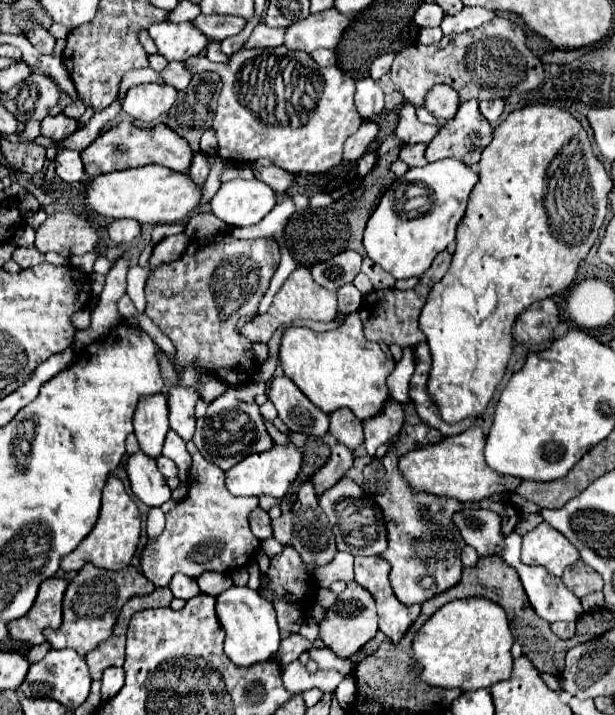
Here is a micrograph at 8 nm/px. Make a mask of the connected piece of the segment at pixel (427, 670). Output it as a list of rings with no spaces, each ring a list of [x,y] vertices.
[[[487,598],[453,600],[439,608],[415,634],[413,662],[419,666],[419,678],[437,688],[479,690],[511,676],[513,634],[507,614],[499,604]]]

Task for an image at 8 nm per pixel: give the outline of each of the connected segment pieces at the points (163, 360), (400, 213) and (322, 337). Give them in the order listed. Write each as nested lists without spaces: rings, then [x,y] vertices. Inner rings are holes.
[[[157,352],[157,360],[159,360],[159,366],[161,366],[161,376],[163,376],[165,384],[171,388],[171,384],[175,384],[175,380],[179,380],[179,376],[175,374],[173,364],[171,364],[171,360],[165,352]]]
[[[453,158],[439,160],[423,168],[409,168],[409,172],[403,178],[397,178],[395,184],[383,194],[377,210],[367,222],[363,238],[367,256],[397,280],[411,276],[419,278],[431,266],[433,258],[455,240],[455,228],[465,214],[469,194],[477,180],[479,176],[471,168]],[[421,182],[423,196],[407,192],[397,194],[401,184]]]
[[[351,312],[341,326],[329,332],[313,332],[309,328],[291,326],[283,332],[279,360],[287,378],[325,414],[339,408],[351,408],[351,412],[363,422],[383,412],[389,400],[387,376],[395,368],[391,354],[385,354],[377,342],[363,336],[363,324],[359,312]]]

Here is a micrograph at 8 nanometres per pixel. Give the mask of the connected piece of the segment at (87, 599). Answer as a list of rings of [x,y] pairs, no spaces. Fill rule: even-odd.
[[[85,564],[79,574],[69,584],[65,598],[63,598],[63,624],[57,630],[45,630],[45,640],[51,648],[73,648],[81,656],[91,652],[99,642],[107,640],[113,634],[113,624],[117,620],[117,590],[119,588],[119,610],[123,604],[133,596],[147,596],[155,590],[155,586],[139,572],[137,568],[129,566],[119,572],[103,570],[93,564]]]

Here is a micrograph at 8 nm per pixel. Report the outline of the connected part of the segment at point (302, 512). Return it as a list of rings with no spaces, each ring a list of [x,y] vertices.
[[[305,482],[299,490],[299,498],[295,502],[295,506],[281,514],[281,518],[273,520],[273,536],[279,544],[291,544],[301,560],[305,564],[309,564],[309,568],[321,568],[321,566],[327,566],[335,554],[337,554],[337,546],[335,546],[335,534],[333,534],[333,526],[329,524],[325,512],[321,510],[319,502],[317,502],[317,496],[315,496],[315,490],[309,482]]]

